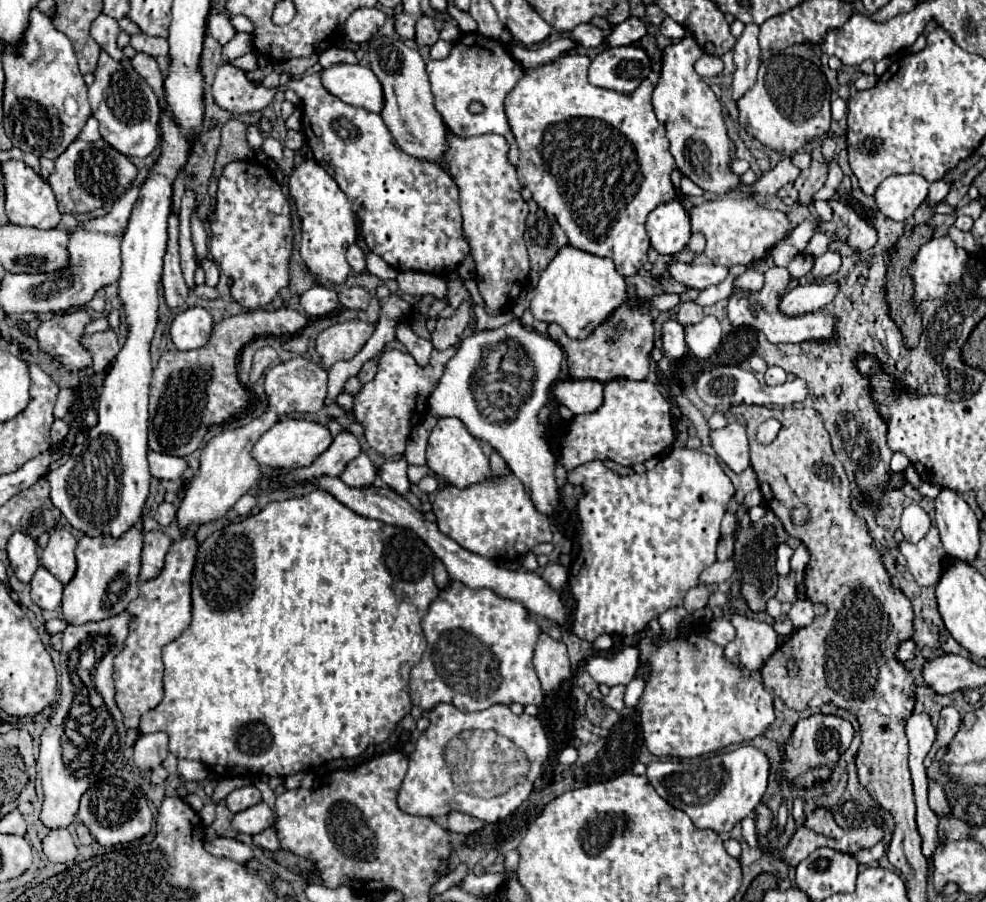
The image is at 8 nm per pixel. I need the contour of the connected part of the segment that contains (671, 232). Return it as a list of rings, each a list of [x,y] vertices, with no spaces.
[[[677,197],[671,203],[659,205],[647,217],[647,233],[655,251],[665,255],[675,255],[687,247],[691,239],[689,215],[683,201]]]

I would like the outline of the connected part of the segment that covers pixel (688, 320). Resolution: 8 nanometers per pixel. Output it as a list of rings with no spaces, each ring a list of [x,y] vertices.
[[[683,301],[683,303],[679,303],[677,321],[679,321],[681,325],[693,325],[693,323],[699,323],[703,317],[705,317],[703,307],[697,305],[695,301]]]

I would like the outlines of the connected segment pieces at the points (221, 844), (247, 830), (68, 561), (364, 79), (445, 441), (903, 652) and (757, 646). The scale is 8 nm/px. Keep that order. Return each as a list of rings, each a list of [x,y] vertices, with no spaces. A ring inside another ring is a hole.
[[[219,837],[215,841],[205,841],[205,849],[211,853],[211,855],[217,855],[217,857],[227,857],[227,859],[233,859],[241,865],[247,865],[249,861],[253,861],[253,849],[251,845],[243,843],[243,841],[237,841],[237,839],[227,839],[227,837]]]
[[[257,803],[241,813],[233,815],[233,829],[237,829],[243,835],[257,835],[269,827],[273,827],[275,823],[275,813],[267,807],[267,803]]]
[[[55,529],[47,547],[41,553],[41,563],[51,571],[63,585],[67,585],[75,575],[75,547],[77,539],[67,529]]]
[[[335,63],[327,69],[321,69],[323,87],[339,97],[343,103],[353,107],[363,107],[373,113],[383,109],[383,91],[375,73],[363,65]]]
[[[443,417],[433,427],[429,435],[429,445],[427,445],[427,467],[435,475],[439,475],[447,485],[453,485],[457,489],[467,489],[469,485],[481,483],[491,475],[489,459],[483,453],[479,441],[455,417]]]
[[[911,639],[901,643],[899,651],[897,651],[897,657],[899,657],[899,661],[911,661],[911,659],[915,659],[915,643]]]
[[[721,591],[713,593],[709,605],[719,607],[723,611],[723,617],[729,619],[731,625],[737,629],[735,641],[725,647],[725,657],[735,665],[747,667],[749,671],[759,671],[777,649],[777,633],[773,631],[773,627],[763,621],[755,621],[751,617],[735,613],[729,605],[729,597]]]

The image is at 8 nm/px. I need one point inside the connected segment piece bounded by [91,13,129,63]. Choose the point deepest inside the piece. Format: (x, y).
(104, 30)

